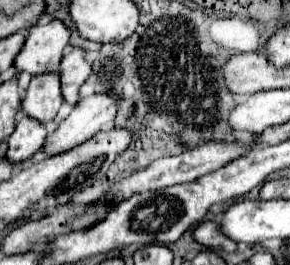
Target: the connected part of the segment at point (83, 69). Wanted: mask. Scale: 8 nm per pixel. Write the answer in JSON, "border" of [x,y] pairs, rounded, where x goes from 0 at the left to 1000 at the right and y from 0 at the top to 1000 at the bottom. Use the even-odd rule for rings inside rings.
{"border":[[[255,177],[221,208],[207,245],[207,306],[214,306],[214,366],[228,389],[255,396],[276,381],[276,321],[317,275],[317,238],[297,223],[297,185]]]}

